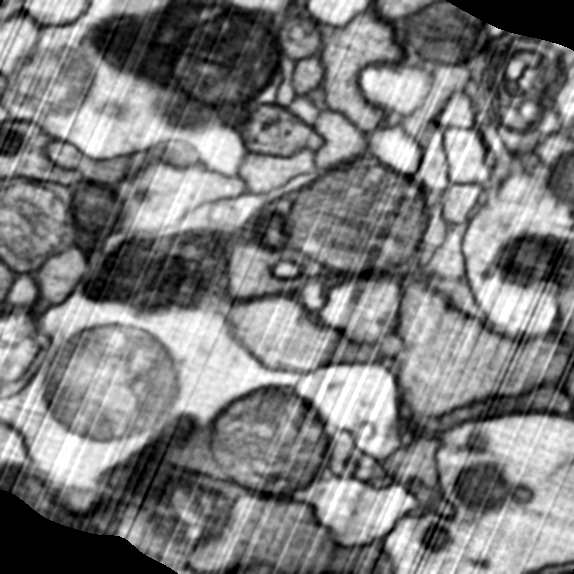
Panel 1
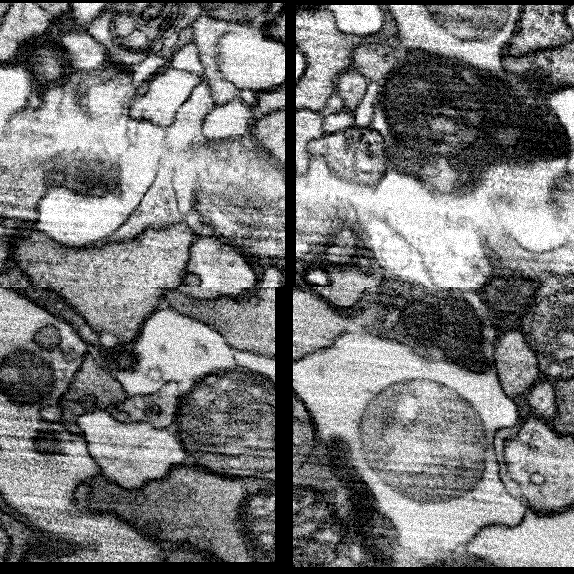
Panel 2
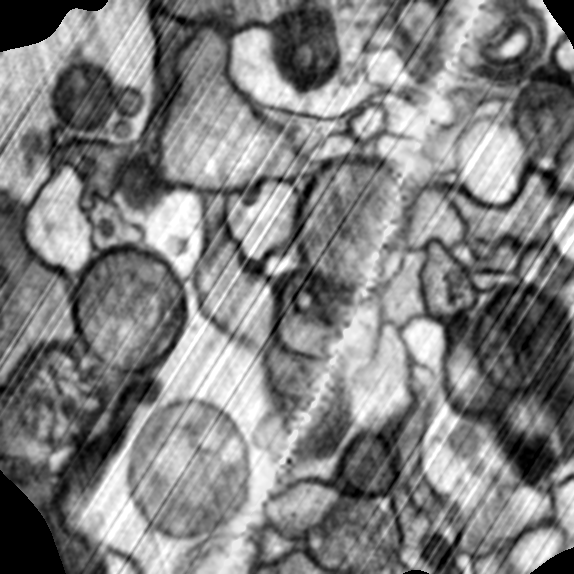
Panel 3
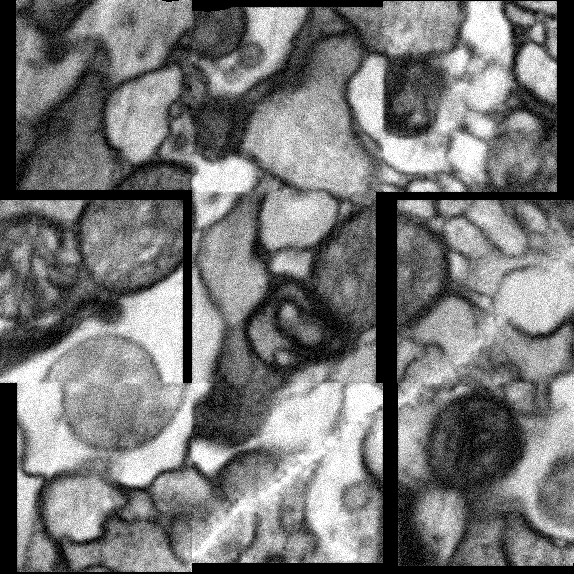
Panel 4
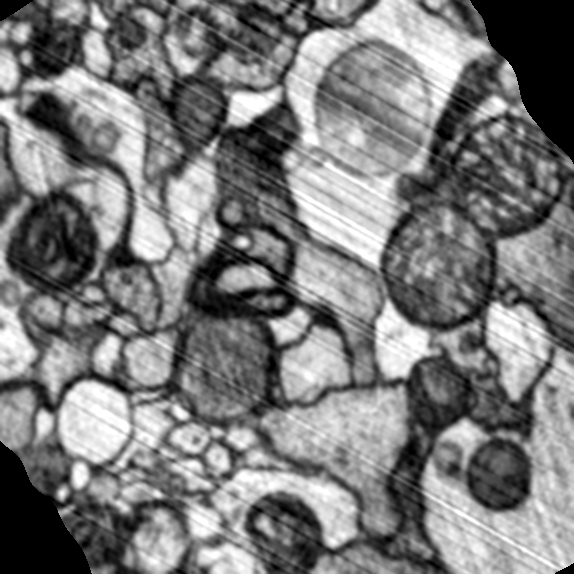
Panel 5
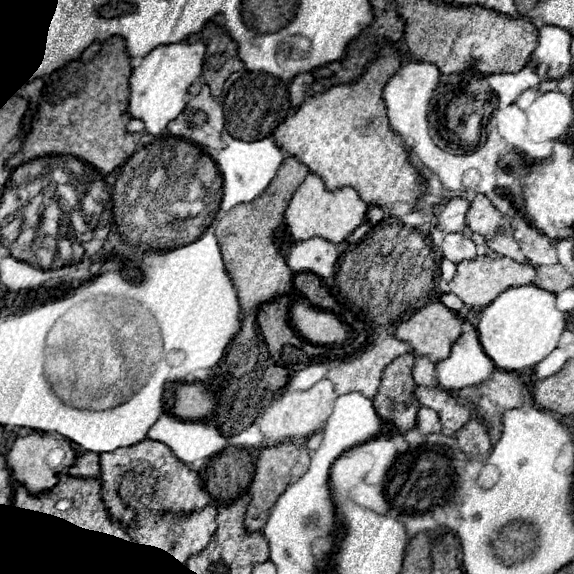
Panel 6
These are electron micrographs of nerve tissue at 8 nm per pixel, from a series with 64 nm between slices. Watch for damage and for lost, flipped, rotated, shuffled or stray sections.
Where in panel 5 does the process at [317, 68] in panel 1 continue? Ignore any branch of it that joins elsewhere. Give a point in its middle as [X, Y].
[77, 314]

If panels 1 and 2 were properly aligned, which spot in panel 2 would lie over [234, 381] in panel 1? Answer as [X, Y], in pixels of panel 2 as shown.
[312, 388]

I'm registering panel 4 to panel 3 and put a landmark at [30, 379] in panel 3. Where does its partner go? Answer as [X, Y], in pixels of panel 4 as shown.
[12, 240]

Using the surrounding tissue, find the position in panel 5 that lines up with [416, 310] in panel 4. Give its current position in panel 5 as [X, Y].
[183, 351]

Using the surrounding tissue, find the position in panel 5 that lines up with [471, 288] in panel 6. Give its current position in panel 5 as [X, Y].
[155, 416]

